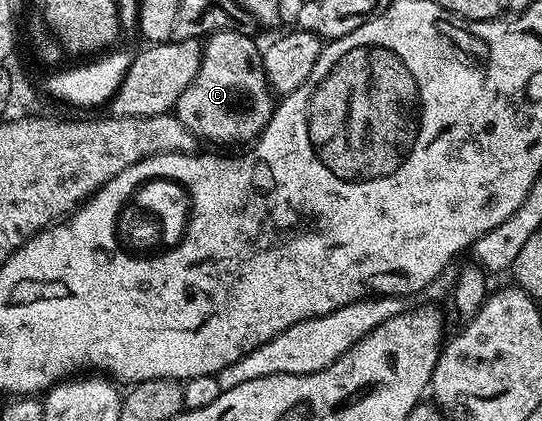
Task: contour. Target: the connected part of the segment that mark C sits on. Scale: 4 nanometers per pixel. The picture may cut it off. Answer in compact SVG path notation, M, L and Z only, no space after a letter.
M240 29L217 30L204 39L199 72L177 101L176 118L202 143L241 147L252 144L261 137L275 112L275 98L261 67L262 51L241 33Z

